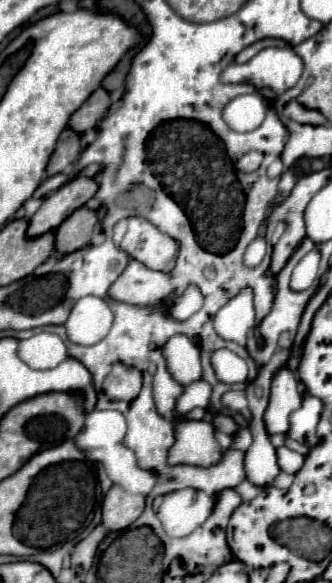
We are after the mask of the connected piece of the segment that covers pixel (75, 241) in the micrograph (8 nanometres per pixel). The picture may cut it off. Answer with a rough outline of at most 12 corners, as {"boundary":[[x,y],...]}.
{"boundary":[[75,210],[55,234],[57,252],[89,244],[97,210]]}

